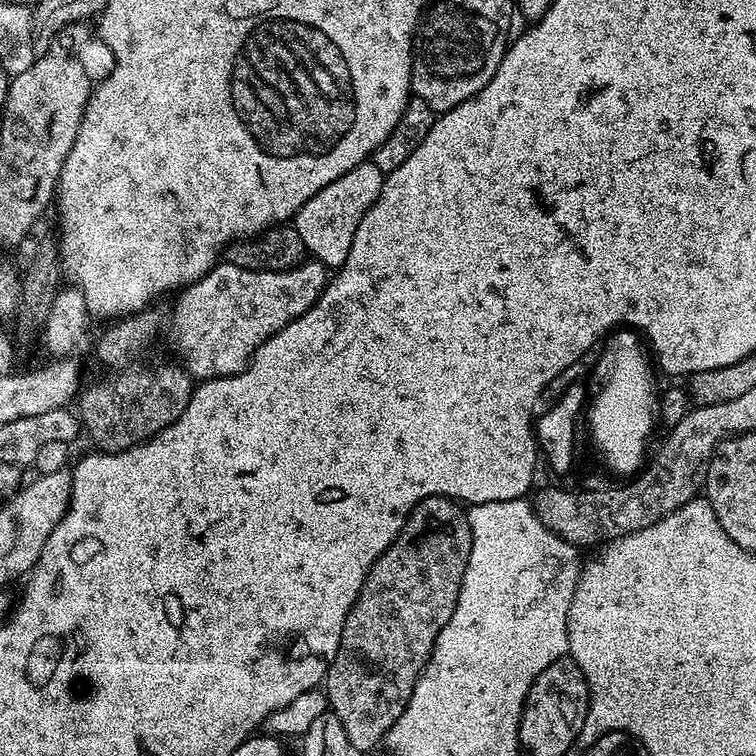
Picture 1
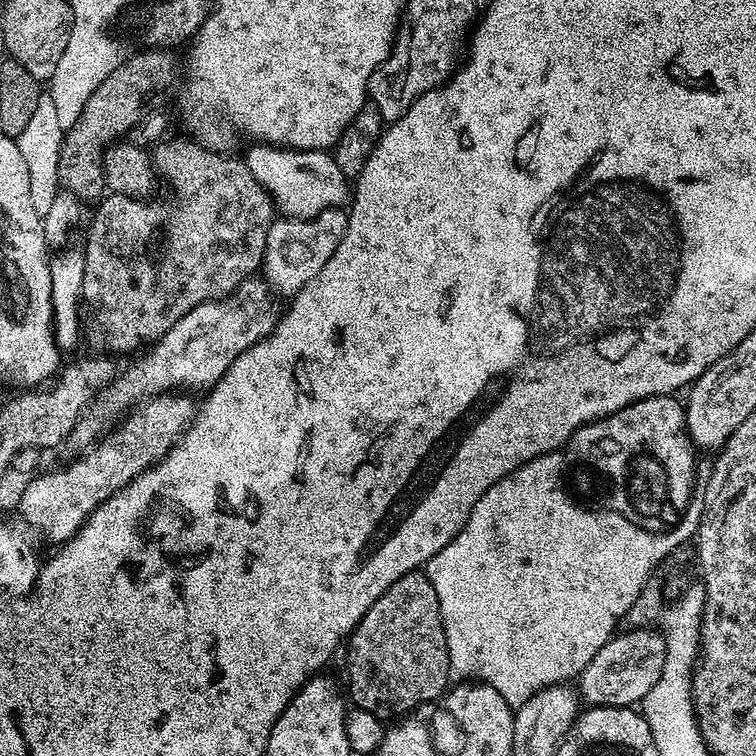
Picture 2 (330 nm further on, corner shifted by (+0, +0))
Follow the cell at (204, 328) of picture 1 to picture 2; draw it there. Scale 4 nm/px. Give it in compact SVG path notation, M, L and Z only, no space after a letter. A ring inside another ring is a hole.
M343 207L327 208L309 220L277 218L272 221L270 234L266 236L266 254L262 265L262 279L273 293L281 292L285 298L291 298L330 262L338 242L348 229L348 213Z

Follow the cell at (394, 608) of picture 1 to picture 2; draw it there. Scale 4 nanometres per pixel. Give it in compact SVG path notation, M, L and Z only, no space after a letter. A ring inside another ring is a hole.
M417 570L402 574L402 578L394 582L394 586L386 589L382 598L378 598L378 602L374 602L374 606L366 610L366 614L358 622L352 635L348 637L347 648L348 688L346 684L346 692L357 709L372 711L375 716L381 718L388 718L388 716L400 718L417 711L425 704L439 701L445 695L451 668L442 610L438 594L427 571Z

